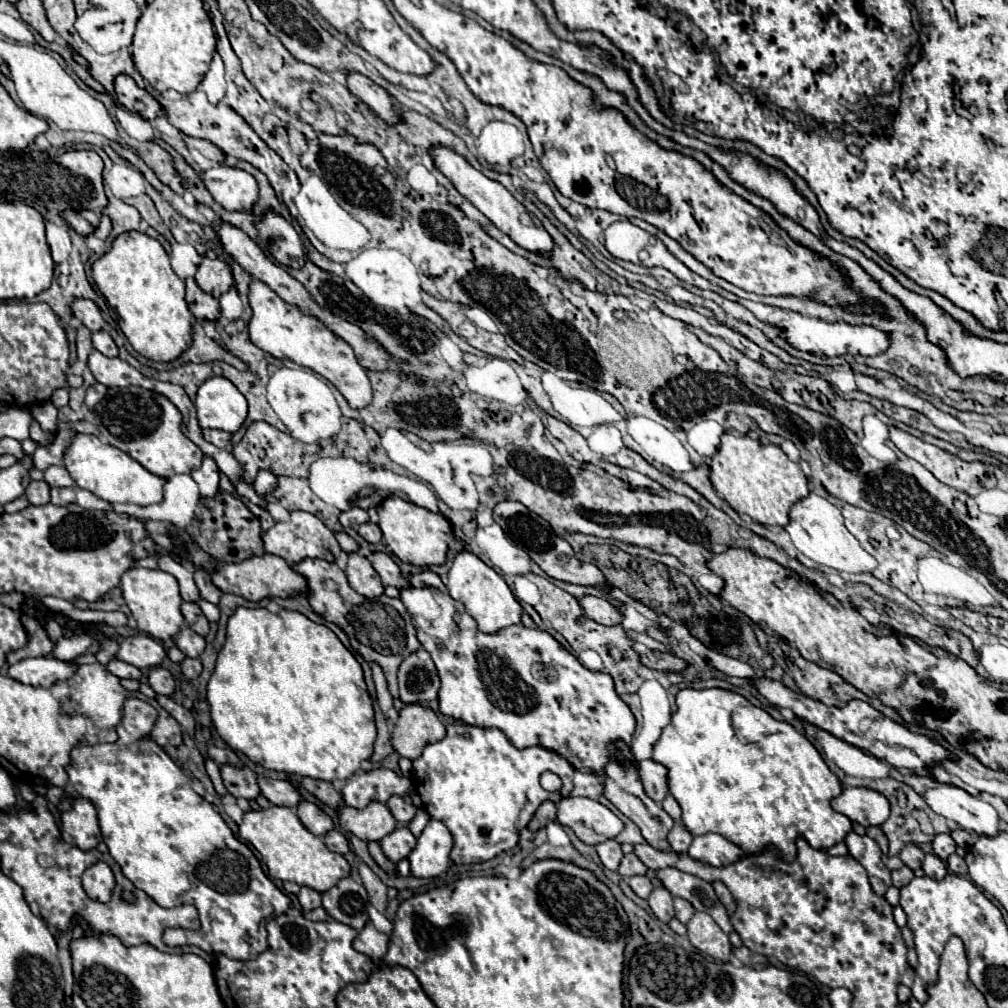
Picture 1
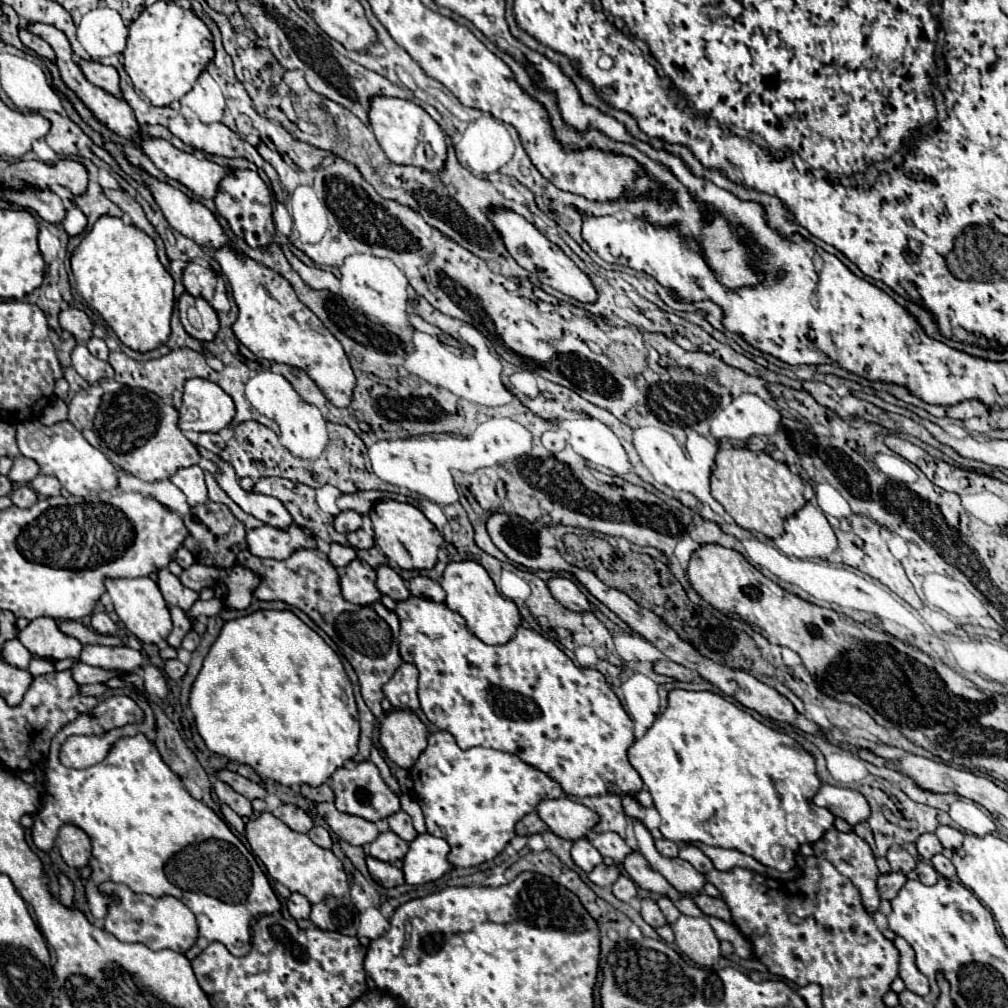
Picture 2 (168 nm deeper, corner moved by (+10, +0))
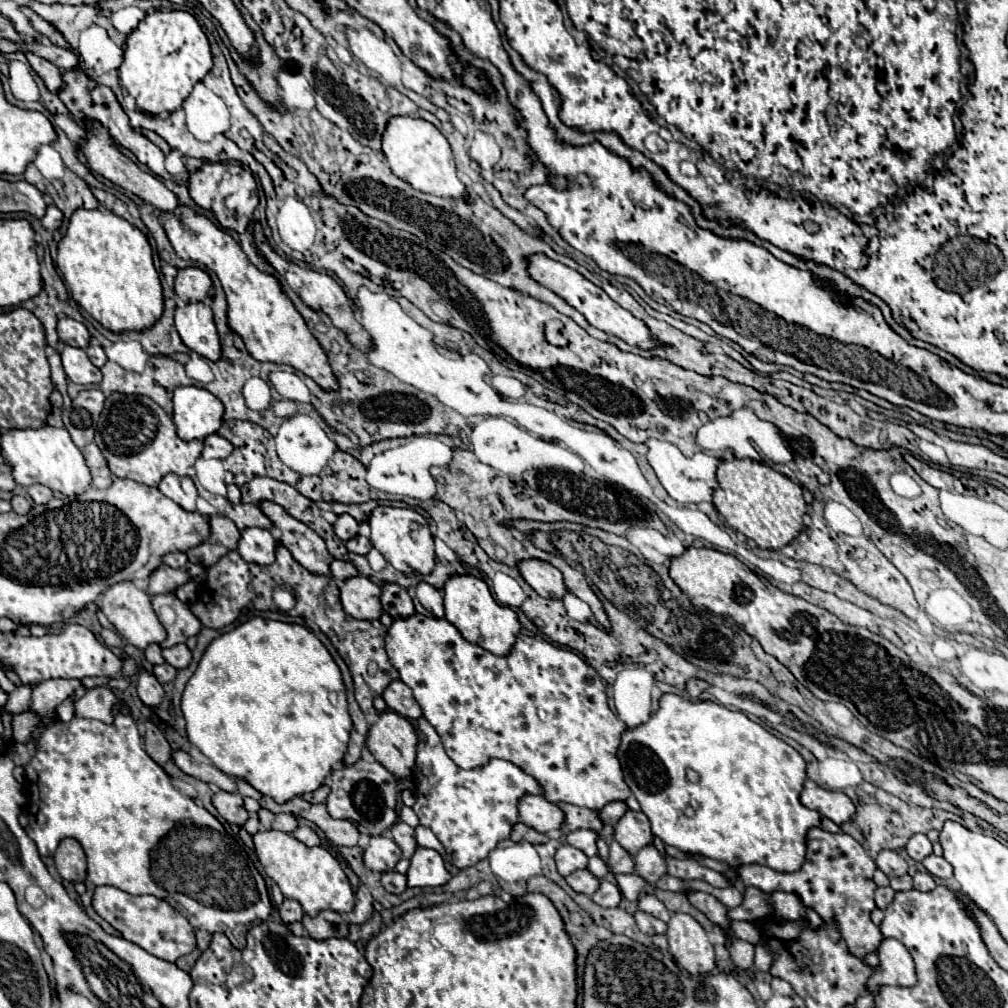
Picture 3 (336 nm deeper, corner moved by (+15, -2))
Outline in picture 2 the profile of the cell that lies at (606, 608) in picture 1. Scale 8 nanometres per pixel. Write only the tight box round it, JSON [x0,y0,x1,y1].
[548,578,590,610]

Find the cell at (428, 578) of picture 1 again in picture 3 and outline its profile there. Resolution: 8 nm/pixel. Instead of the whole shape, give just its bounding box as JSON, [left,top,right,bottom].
[415,582,443,618]

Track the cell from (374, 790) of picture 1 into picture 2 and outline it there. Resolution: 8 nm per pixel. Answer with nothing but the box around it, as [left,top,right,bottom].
[328,760,400,822]

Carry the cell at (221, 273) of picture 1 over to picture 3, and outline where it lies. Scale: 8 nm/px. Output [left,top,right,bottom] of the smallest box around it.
[175,268,211,302]

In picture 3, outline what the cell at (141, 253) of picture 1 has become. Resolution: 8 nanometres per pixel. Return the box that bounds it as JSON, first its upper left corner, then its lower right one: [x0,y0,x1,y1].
[57,210,163,332]

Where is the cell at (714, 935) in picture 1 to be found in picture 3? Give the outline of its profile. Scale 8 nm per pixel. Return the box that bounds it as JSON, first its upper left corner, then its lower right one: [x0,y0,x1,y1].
[667,912,715,974]

